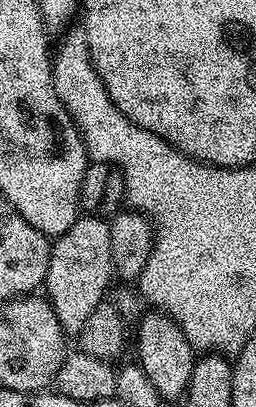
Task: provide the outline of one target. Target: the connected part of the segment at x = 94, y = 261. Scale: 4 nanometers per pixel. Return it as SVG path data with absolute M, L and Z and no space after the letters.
M80 216L65 233L51 242L51 259L47 269L45 297L61 324L64 335L77 336L85 328L93 308L108 297L107 285L113 279L111 249L109 248L110 221L105 218Z

